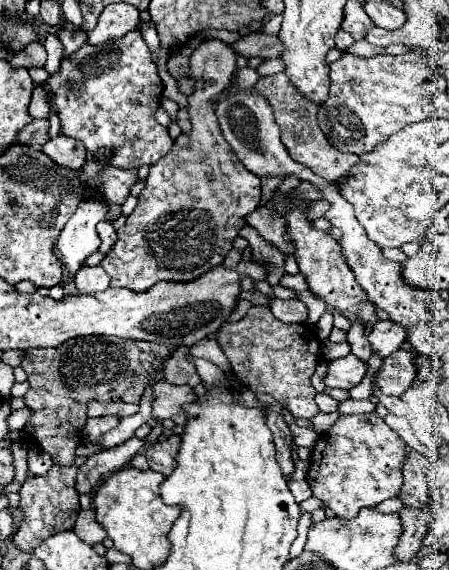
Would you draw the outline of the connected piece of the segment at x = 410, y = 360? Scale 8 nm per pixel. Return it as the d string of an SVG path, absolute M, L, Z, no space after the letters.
M396 351L382 361L376 373L376 383L384 395L402 395L414 381L414 355L408 351Z

